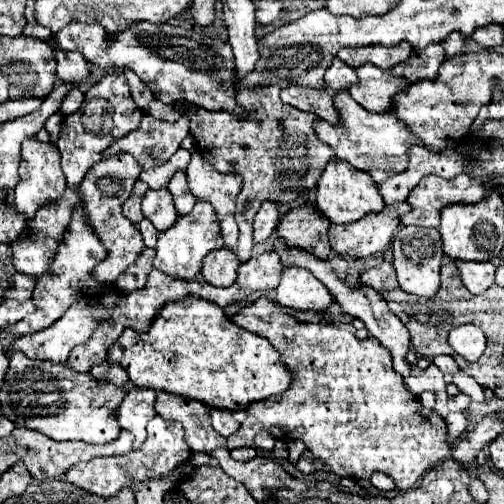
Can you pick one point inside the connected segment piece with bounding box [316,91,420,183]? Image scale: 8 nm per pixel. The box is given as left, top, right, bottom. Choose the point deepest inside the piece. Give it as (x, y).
(378, 143)

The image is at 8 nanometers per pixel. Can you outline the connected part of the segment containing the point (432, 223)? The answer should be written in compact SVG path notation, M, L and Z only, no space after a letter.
M466 173L454 179L428 175L426 183L420 183L410 191L408 203L414 211L414 217L410 217L410 221L402 221L402 225L438 227L440 209L444 205L482 201L488 195L488 189L484 187L486 181L486 177L470 177Z

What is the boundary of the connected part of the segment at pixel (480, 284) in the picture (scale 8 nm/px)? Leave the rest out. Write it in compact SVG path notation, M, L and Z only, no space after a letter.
M456 263L462 283L472 293L482 293L494 283L494 263Z

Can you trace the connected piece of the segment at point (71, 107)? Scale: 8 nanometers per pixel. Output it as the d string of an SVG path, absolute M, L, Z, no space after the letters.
M74 87L74 89L64 97L64 101L62 101L62 107L60 107L62 115L70 115L70 113L78 111L78 109L80 109L80 105L82 105L82 101L84 101L82 91L80 91L78 87Z

